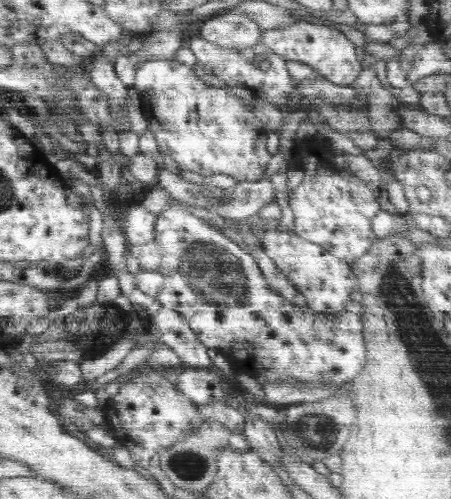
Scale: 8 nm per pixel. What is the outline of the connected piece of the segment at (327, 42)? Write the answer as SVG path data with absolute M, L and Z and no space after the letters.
M300 21L292 28L263 32L265 45L275 54L288 61L298 61L308 66L310 72L316 70L320 76L338 86L352 86L361 72L356 57L356 46L348 41L346 34L332 26L318 26Z

